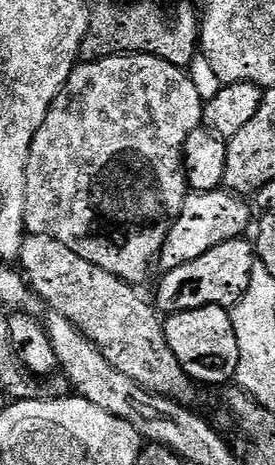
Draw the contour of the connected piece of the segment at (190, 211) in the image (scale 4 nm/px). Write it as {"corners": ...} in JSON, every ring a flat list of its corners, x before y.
{"corners":[[225,188,188,193,181,216,173,224,163,245,163,251,159,253,158,265,163,265,164,271,181,268,182,264,197,260,213,247,230,239,242,237,251,222,252,207,246,202,248,201,242,195,234,195]]}

